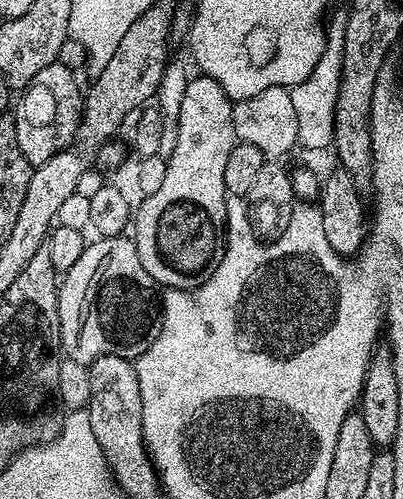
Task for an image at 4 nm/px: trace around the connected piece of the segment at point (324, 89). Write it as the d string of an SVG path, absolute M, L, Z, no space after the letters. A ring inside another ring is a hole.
M345 26L338 27L327 32L326 47L320 60L313 68L309 79L301 81L293 86L289 92L298 116L298 143L302 148L310 151L328 149L334 140L335 133L335 108L339 99L339 87L342 83L344 38L347 35Z

